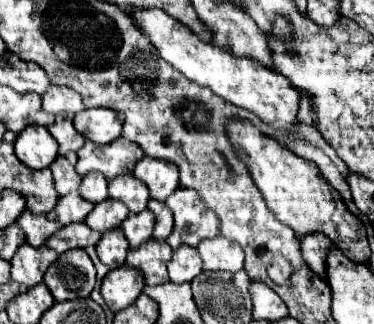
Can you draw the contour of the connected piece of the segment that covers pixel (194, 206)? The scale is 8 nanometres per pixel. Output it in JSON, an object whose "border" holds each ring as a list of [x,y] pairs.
{"border":[[[179,187],[165,203],[175,215],[175,227],[167,239],[171,249],[181,245],[197,247],[201,239],[219,235],[219,217],[205,205],[205,201],[199,199],[195,191]]]}

